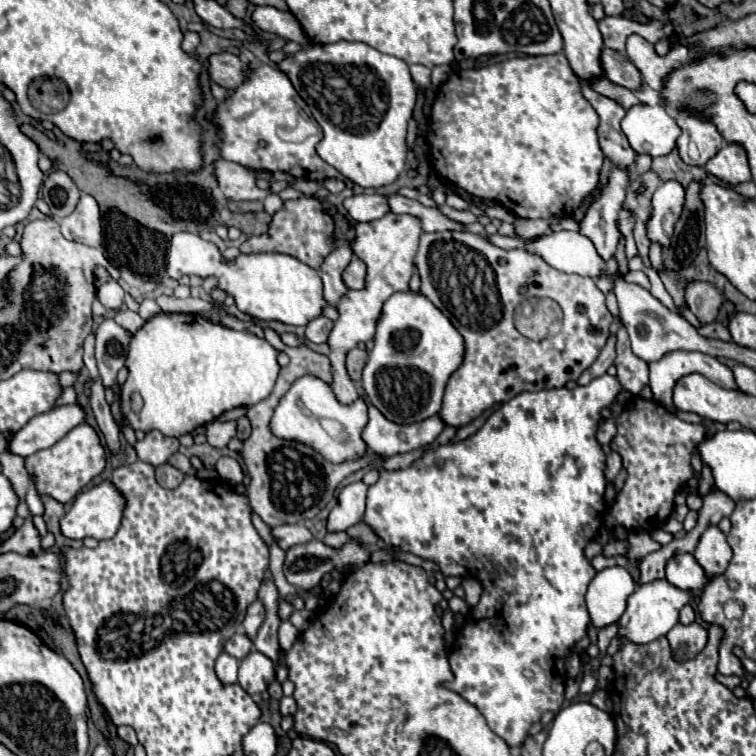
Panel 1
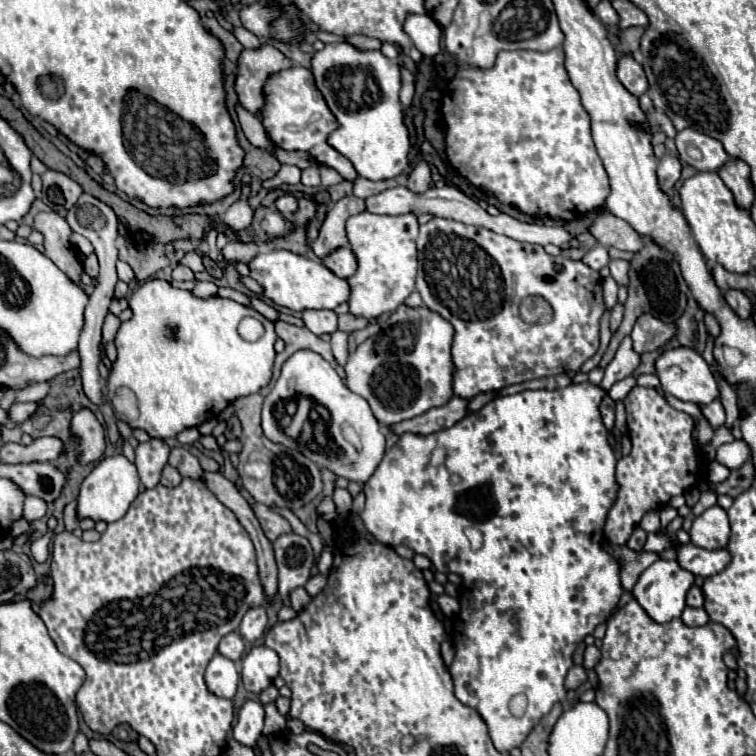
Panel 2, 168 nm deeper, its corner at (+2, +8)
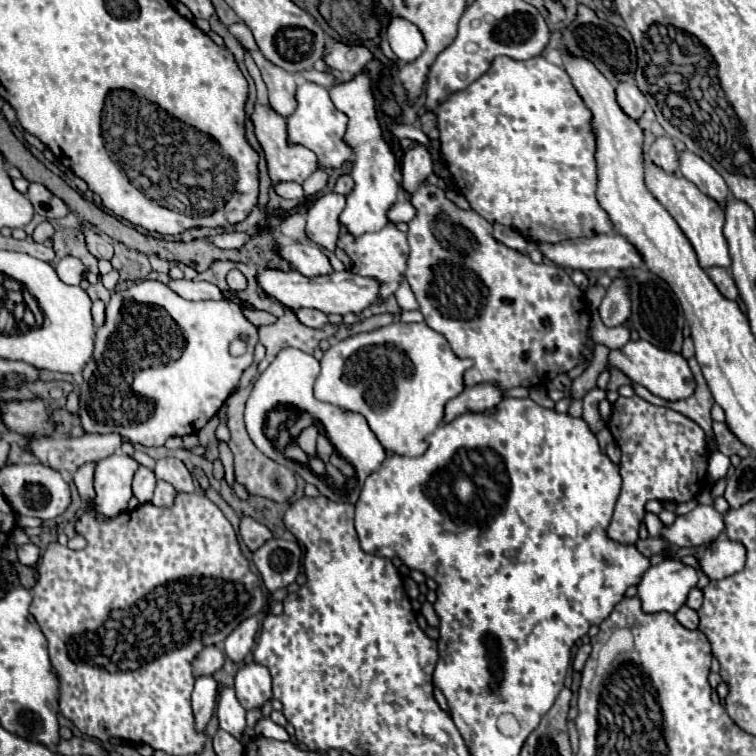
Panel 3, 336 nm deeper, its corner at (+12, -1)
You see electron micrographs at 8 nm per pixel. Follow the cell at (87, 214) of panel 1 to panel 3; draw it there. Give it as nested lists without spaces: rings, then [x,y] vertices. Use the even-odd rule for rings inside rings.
[[[84,223],[84,233],[86,233],[86,245],[88,245],[90,253],[96,255],[96,259],[112,259],[114,249],[112,249],[112,243],[108,241],[106,235],[96,231],[88,223]]]

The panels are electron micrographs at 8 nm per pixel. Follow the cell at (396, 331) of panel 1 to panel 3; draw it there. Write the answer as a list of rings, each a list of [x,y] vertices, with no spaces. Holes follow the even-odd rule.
[[[394,321],[386,327],[368,333],[356,333],[330,345],[330,349],[324,351],[320,367],[322,371],[314,387],[318,401],[364,415],[378,441],[390,455],[418,457],[428,449],[428,435],[432,435],[432,431],[444,419],[446,403],[464,391],[464,371],[472,367],[472,359],[454,355],[446,337],[430,329],[426,323]]]

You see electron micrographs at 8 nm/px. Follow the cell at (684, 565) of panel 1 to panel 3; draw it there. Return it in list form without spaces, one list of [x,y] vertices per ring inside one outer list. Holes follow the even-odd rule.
[[[720,535],[702,555],[700,555],[702,571],[710,579],[726,579],[746,565],[746,547],[740,541],[732,541]]]

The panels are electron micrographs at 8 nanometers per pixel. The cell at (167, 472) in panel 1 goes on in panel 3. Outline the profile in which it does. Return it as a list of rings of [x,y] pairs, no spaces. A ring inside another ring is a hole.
[[[158,481],[152,503],[154,503],[156,507],[172,507],[172,505],[174,505],[174,499],[176,499],[176,493],[178,493],[178,491],[176,491],[170,483]]]

